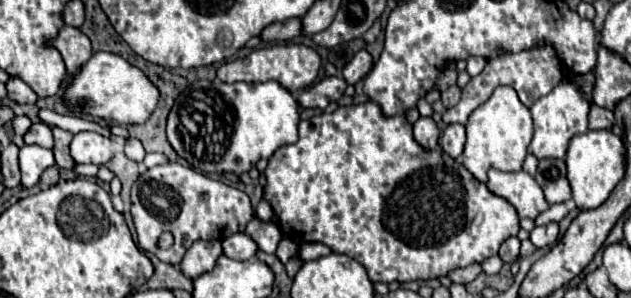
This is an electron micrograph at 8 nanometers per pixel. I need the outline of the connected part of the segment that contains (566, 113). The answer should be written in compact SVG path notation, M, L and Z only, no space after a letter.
M564 81L556 85L546 97L540 97L530 107L532 119L534 119L534 137L528 147L528 153L532 153L538 159L546 159L546 157L562 159L566 155L568 141L574 135L588 131L588 109L590 109L590 103L578 93L578 89L572 83Z

